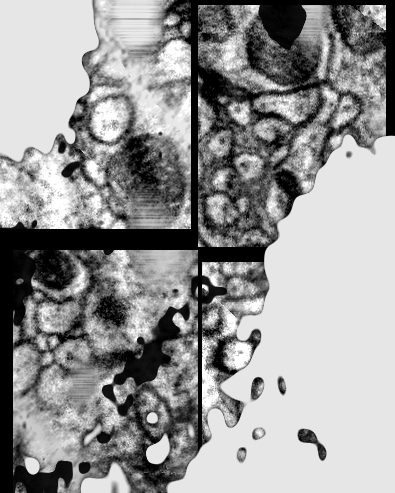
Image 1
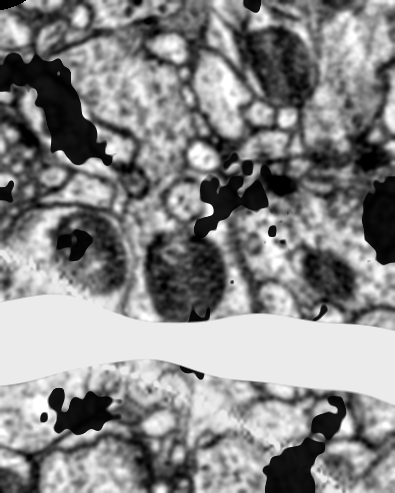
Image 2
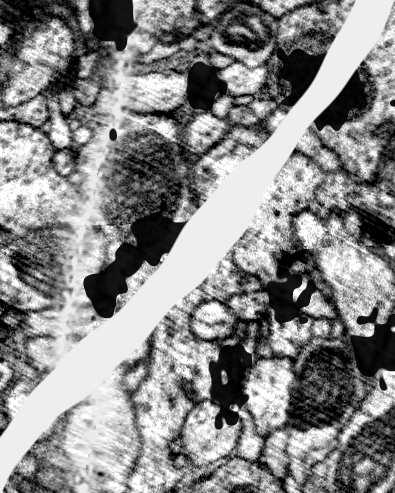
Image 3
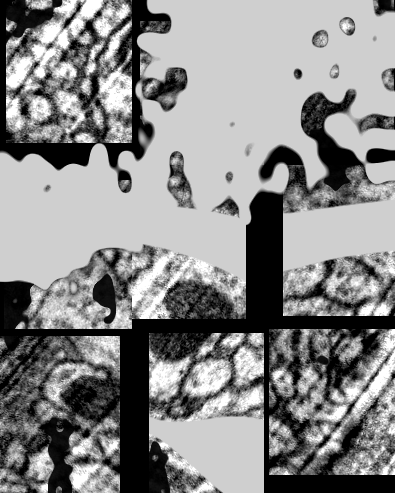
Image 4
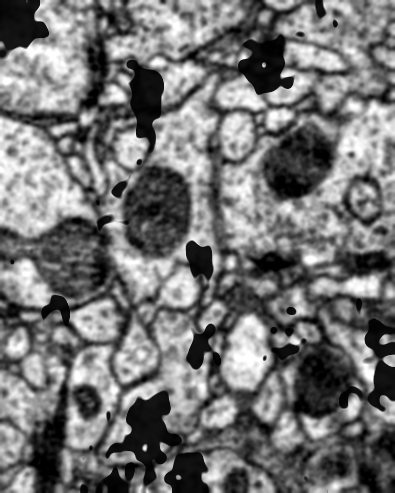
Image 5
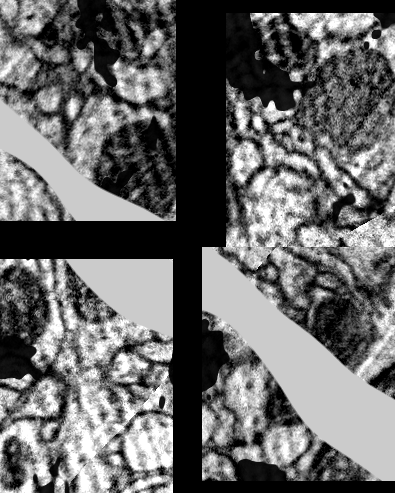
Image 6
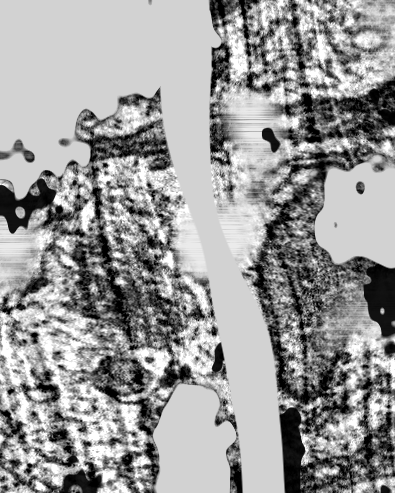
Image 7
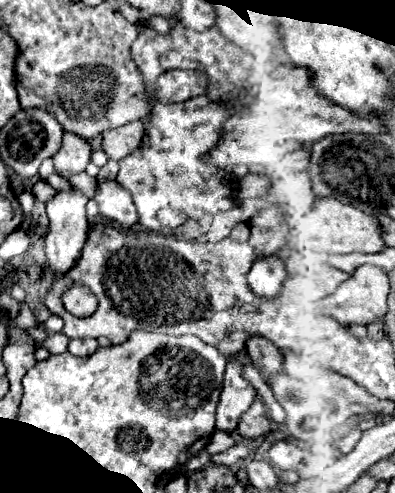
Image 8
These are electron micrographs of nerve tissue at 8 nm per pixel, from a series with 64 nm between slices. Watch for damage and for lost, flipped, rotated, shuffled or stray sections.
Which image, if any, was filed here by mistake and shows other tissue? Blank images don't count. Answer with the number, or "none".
7

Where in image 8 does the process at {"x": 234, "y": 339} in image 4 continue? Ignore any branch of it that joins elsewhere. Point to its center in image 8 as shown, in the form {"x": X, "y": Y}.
{"x": 119, "y": 143}

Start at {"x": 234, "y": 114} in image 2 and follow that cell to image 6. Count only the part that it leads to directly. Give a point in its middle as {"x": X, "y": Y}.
{"x": 246, "y": 391}

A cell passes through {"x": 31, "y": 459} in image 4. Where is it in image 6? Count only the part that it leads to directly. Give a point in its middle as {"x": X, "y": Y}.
{"x": 156, "y": 441}

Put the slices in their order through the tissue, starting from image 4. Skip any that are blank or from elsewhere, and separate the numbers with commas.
4, 5, 2, 1, 8, 3, 6

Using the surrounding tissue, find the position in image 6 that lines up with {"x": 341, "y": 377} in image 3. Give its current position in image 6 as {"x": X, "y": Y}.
{"x": 354, "y": 324}

